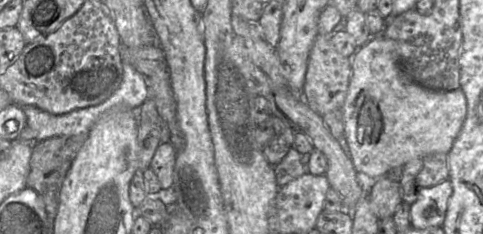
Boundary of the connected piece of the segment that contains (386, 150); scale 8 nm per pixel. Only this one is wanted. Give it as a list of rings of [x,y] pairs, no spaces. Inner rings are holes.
[[[381,35],[373,36],[363,47],[358,48],[351,58],[351,78],[349,91],[344,102],[342,113],[345,126],[345,146],[350,152],[351,161],[358,174],[366,181],[374,181],[386,174],[395,167],[404,167],[408,162],[429,154],[442,153],[448,154],[457,138],[467,113],[467,101],[460,88],[451,91],[435,91],[427,89],[412,80],[402,69],[398,57],[396,46],[393,40]]]

